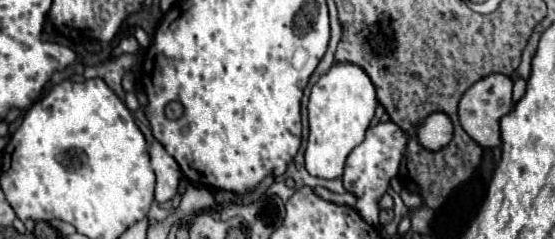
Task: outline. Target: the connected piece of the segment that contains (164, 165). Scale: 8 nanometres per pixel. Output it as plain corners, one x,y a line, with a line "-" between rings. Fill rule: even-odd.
156,141
150,143
150,163
152,163
152,171
156,173
156,187
154,187
154,199
156,203
166,203
170,201
176,191
178,191
178,183
180,183
180,167
178,163
162,149
162,145
158,145

